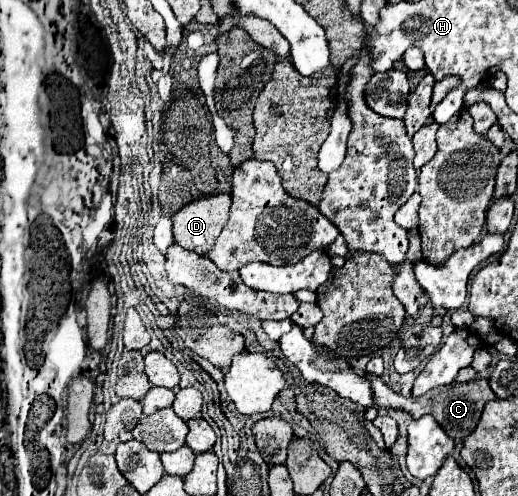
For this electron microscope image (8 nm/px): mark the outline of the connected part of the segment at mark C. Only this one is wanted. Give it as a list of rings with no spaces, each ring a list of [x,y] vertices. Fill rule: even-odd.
[[[365,374],[365,378],[371,382],[373,402],[379,406],[379,414],[385,414],[389,408],[411,412],[413,418],[421,418],[423,414],[433,414],[433,416],[437,418],[437,422],[443,426],[443,430],[445,430],[453,440],[465,440],[465,438],[475,430],[475,426],[477,426],[477,422],[479,422],[479,416],[481,416],[481,412],[483,412],[485,402],[497,398],[485,378],[477,378],[477,380],[467,382],[467,384],[453,382],[453,384],[449,384],[449,386],[435,388],[435,390],[427,392],[427,394],[421,396],[421,398],[395,394],[379,376]]]

